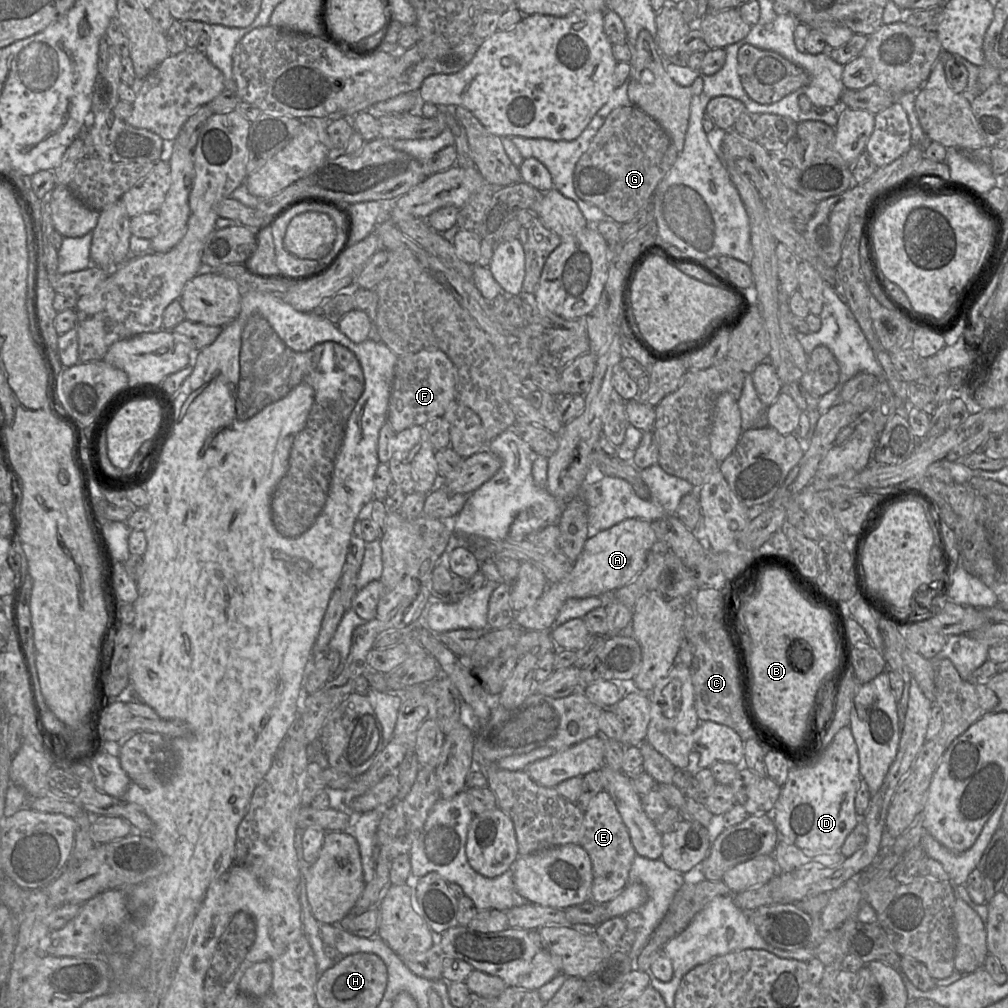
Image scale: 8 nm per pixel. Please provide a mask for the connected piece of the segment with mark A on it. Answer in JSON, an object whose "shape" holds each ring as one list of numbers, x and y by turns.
{"shape":[[637,518,626,519,609,529,591,533,570,573,561,581,547,586,531,607,514,612,514,624,528,630,550,630,568,599,610,595,632,582,645,568,655,542,652,523]]}

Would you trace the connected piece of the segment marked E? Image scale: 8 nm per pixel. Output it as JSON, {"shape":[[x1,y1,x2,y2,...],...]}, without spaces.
{"shape":[[606,791,594,796,584,812,583,835,579,845,588,853,592,863,593,882,588,902,606,904,628,885,629,871,636,856,629,832]]}

